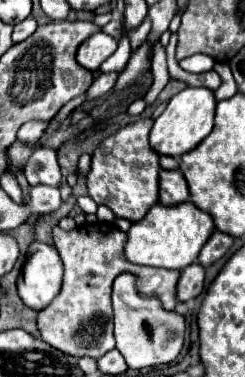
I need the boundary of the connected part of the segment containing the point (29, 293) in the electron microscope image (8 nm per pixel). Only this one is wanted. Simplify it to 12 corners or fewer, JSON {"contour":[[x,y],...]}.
{"contour":[[33,242],[17,280],[21,300],[39,312],[63,284],[53,246]]}

